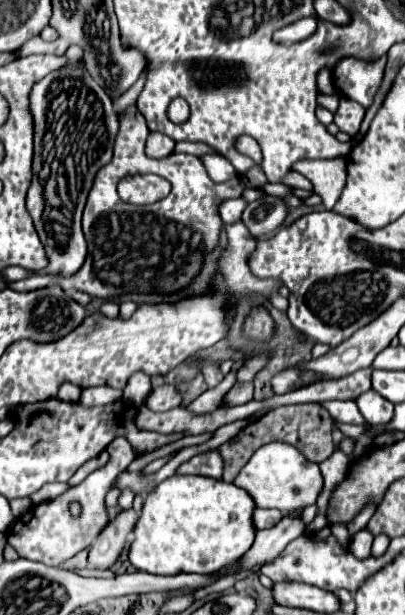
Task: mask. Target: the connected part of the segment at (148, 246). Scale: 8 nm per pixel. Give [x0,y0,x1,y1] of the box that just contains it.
[55,106,245,300]

